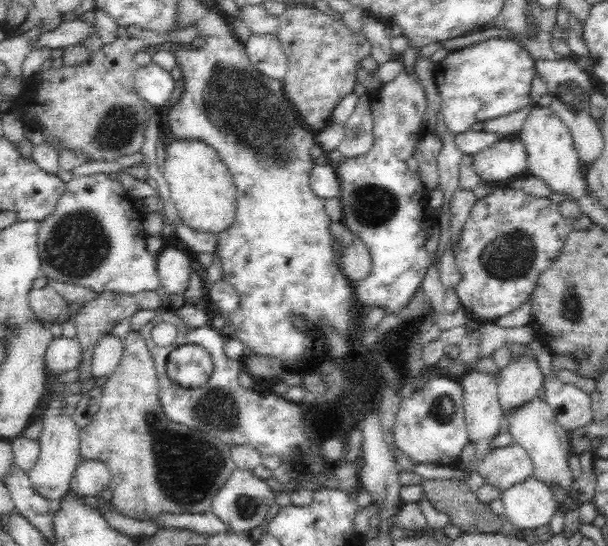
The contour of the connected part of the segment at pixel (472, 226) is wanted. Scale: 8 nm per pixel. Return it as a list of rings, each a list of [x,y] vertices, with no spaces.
[[[495,188],[492,193],[476,200],[460,235],[458,249],[454,253],[457,268],[462,274],[455,292],[470,317],[483,323],[493,322],[497,317],[514,311],[523,301],[530,298],[540,275],[552,267],[554,259],[560,257],[560,253],[564,251],[566,239],[572,230],[572,223],[562,216],[556,203],[548,197],[529,195],[523,189]]]

